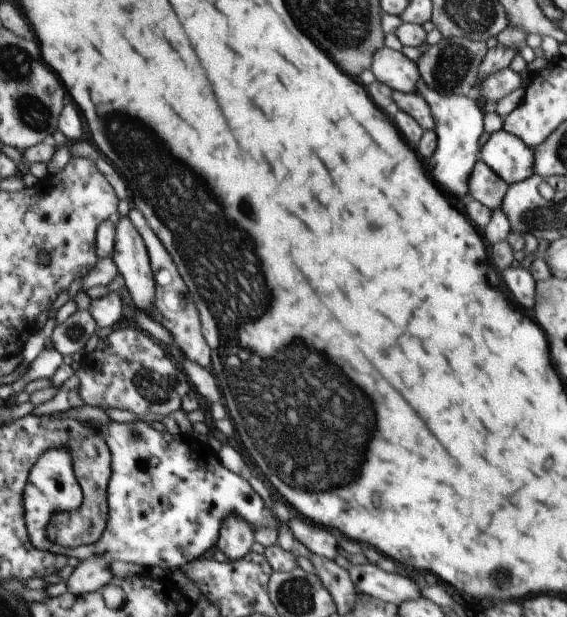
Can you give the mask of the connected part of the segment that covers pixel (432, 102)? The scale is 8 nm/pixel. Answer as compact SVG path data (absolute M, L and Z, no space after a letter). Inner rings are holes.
M417 84L417 93L421 94L429 104L434 121L433 131L436 133L435 153L427 161L429 173L445 191L449 191L451 197L461 199L468 193L468 179L472 175L473 166L479 159L480 146L479 135L483 133L483 120L481 109L469 96L441 95L435 90L430 90L426 84Z

